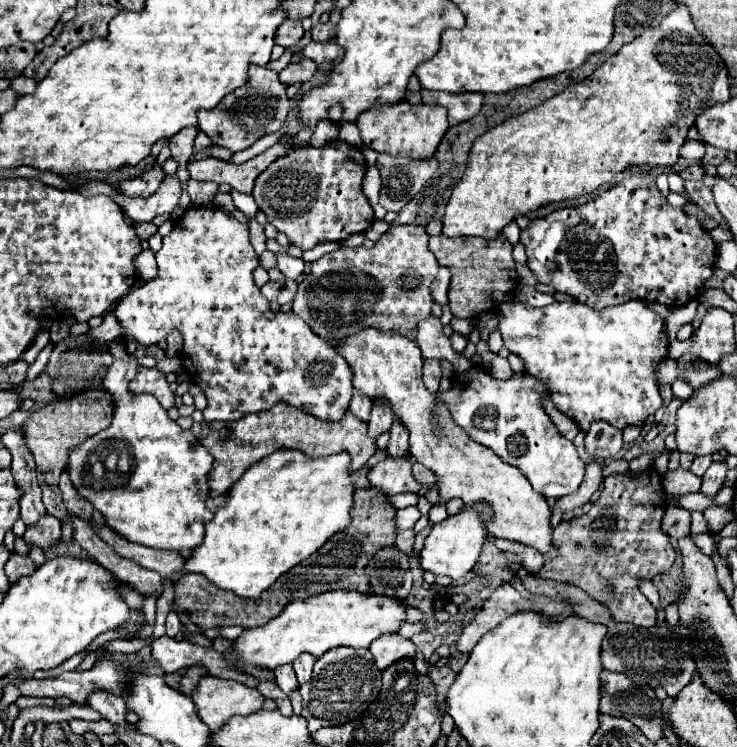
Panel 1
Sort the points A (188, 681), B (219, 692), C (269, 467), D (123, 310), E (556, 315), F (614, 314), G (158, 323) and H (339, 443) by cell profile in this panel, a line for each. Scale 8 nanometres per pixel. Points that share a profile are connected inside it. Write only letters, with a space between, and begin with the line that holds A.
A
B
C
D G
E F
H

